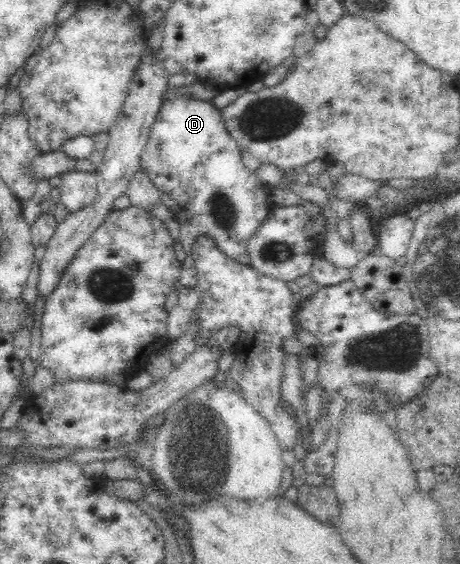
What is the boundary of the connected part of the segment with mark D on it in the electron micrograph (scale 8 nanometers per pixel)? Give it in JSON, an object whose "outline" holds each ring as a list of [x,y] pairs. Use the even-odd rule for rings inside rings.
{"outline":[[[177,96],[173,100],[162,100],[160,109],[156,121],[152,124],[148,141],[145,146],[145,150],[141,153],[140,168],[147,174],[148,180],[152,182],[159,192],[172,196],[176,202],[176,208],[174,211],[174,218],[179,223],[179,229],[181,232],[180,244],[183,246],[183,251],[187,255],[187,259],[182,264],[182,271],[177,285],[184,288],[194,289],[196,286],[196,269],[194,266],[193,246],[198,239],[205,237],[207,239],[213,239],[215,241],[215,247],[225,254],[225,257],[237,261],[240,256],[247,255],[248,243],[250,239],[257,233],[257,230],[263,225],[263,222],[269,216],[269,212],[273,206],[273,202],[270,200],[271,187],[265,183],[260,183],[256,174],[249,168],[243,165],[241,161],[242,149],[238,147],[238,144],[230,137],[227,132],[223,117],[220,115],[219,109],[211,104],[211,101],[207,100],[195,100],[194,98],[183,98]]]}

